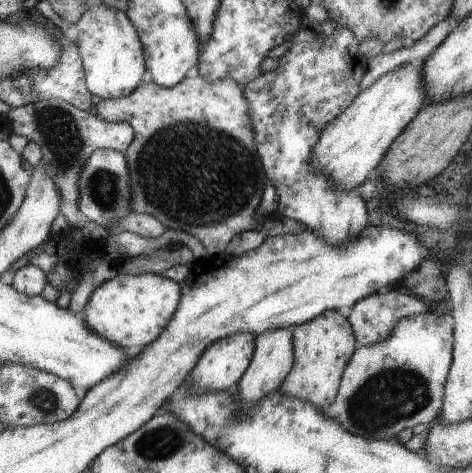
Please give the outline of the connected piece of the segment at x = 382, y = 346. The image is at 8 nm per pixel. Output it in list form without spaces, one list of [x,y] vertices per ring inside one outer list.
[[[434,312],[423,313],[407,318],[401,319],[401,322],[397,324],[393,334],[383,342],[374,345],[367,345],[364,347],[358,346],[356,354],[352,356],[350,364],[344,370],[342,376],[342,383],[340,391],[338,392],[335,402],[326,409],[323,408],[324,415],[331,420],[337,421],[350,433],[356,434],[357,436],[368,438],[372,440],[380,441],[395,441],[397,439],[397,432],[405,430],[405,428],[415,428],[417,424],[431,425],[435,420],[442,418],[442,412],[444,410],[444,398],[446,395],[446,384],[452,370],[452,362],[454,361],[454,323],[446,316],[440,317]]]

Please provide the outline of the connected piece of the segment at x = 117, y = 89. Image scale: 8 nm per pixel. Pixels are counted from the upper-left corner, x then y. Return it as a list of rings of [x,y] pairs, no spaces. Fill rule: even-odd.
[[[105,5],[94,6],[83,14],[73,31],[84,60],[88,87],[96,100],[126,97],[141,86],[148,70],[144,44],[127,13]]]

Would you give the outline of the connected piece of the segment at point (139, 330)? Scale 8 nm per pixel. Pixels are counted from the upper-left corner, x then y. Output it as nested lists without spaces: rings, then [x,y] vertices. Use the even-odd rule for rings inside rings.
[[[118,274],[99,285],[89,297],[85,320],[102,337],[126,351],[140,351],[162,335],[183,299],[182,286],[156,274]]]

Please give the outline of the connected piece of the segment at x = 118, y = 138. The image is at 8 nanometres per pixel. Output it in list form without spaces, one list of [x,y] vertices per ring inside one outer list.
[[[63,99],[39,101],[24,107],[11,109],[7,114],[12,132],[38,142],[44,150],[44,160],[50,175],[54,176],[63,195],[61,212],[70,229],[81,230],[86,239],[105,240],[110,232],[99,223],[90,221],[79,208],[78,178],[89,157],[101,149],[127,152],[135,139],[134,128],[129,123],[112,123],[94,112],[84,111]]]

